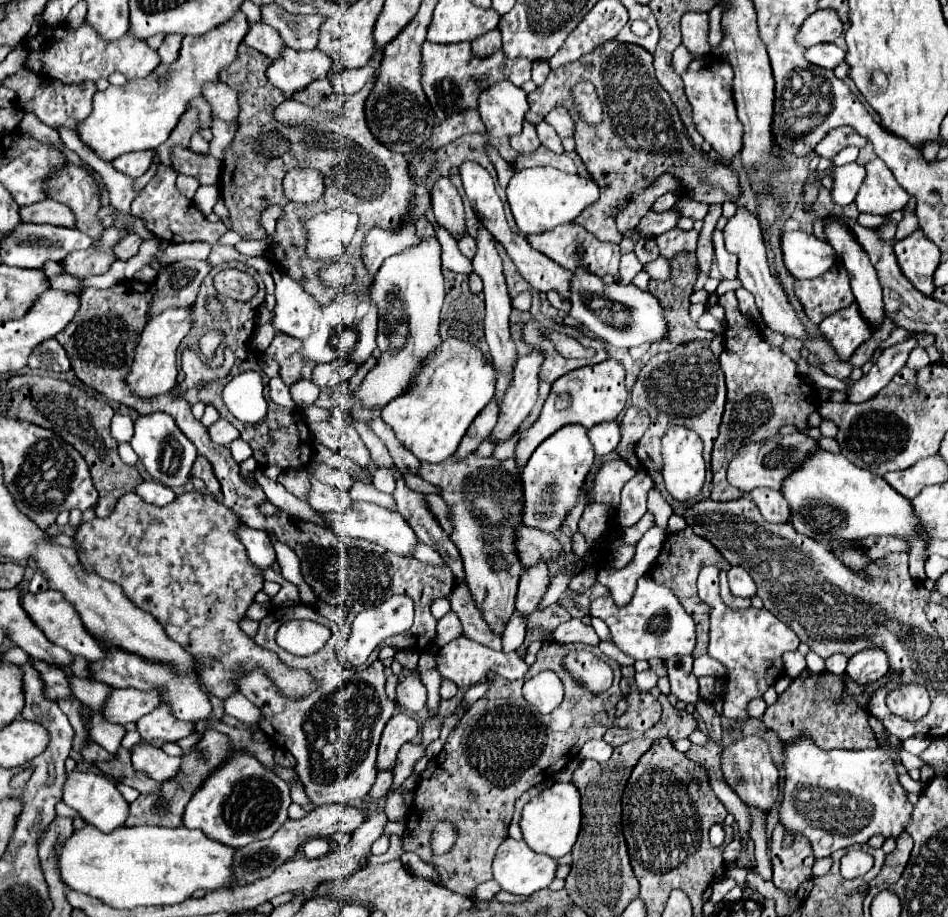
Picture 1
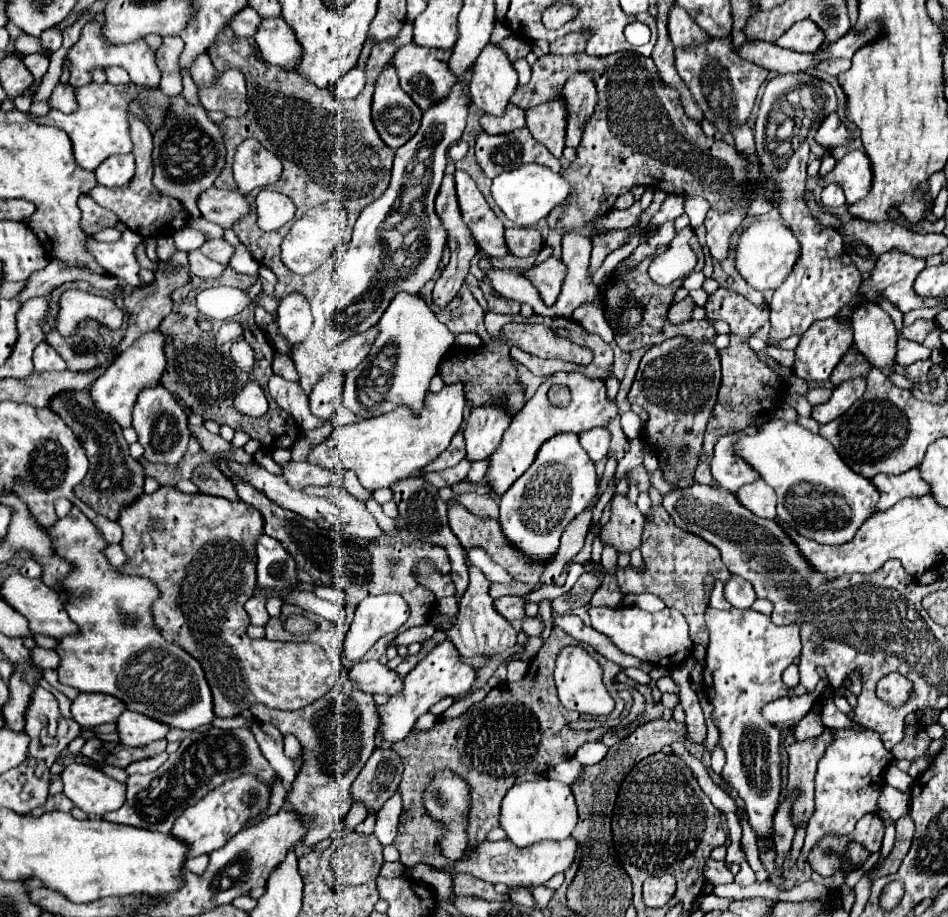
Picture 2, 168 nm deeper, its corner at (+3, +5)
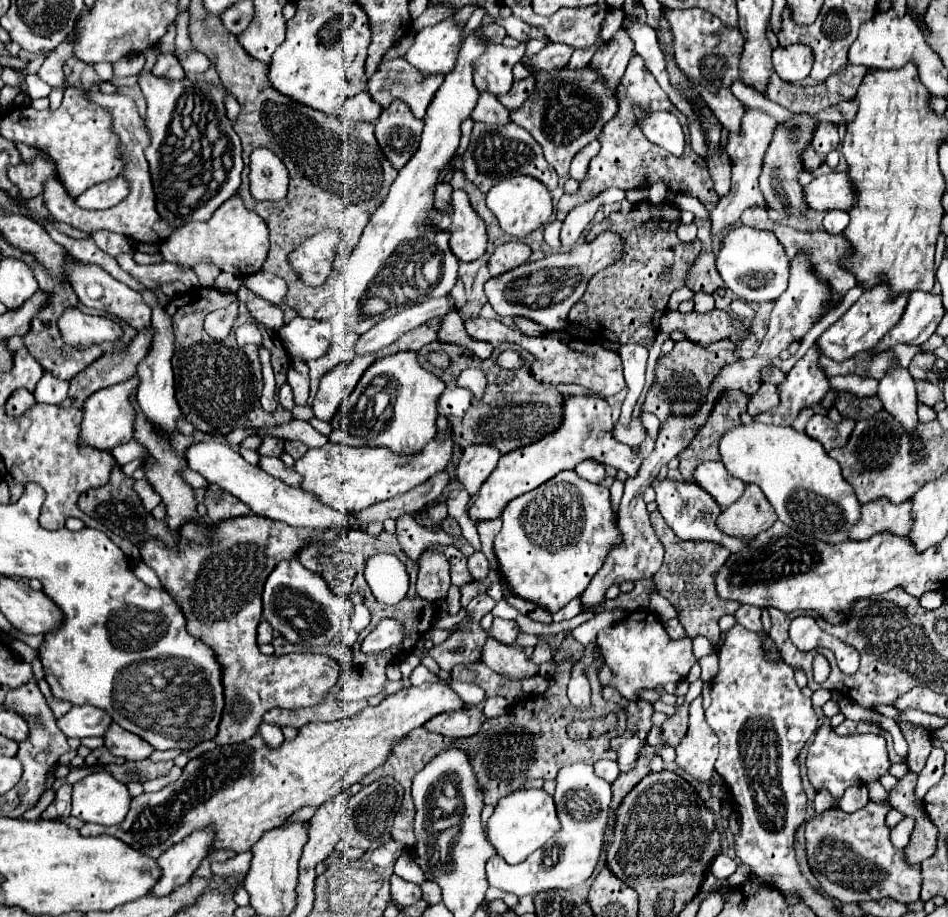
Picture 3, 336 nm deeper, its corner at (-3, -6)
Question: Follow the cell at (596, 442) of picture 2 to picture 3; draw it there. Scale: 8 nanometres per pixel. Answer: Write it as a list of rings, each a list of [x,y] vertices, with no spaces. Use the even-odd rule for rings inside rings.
[[[588,461],[580,463],[574,471],[576,471],[578,477],[582,477],[582,479],[586,479],[590,483],[600,483],[604,479],[604,475],[606,475],[606,471],[604,471],[604,467],[600,463],[588,463]]]

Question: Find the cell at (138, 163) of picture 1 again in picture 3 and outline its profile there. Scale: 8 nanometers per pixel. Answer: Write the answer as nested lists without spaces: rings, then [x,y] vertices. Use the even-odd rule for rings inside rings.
[[[116,177],[116,179],[90,187],[86,193],[76,197],[76,205],[82,209],[90,209],[90,211],[110,209],[116,203],[120,203],[124,197],[126,197],[126,179]]]

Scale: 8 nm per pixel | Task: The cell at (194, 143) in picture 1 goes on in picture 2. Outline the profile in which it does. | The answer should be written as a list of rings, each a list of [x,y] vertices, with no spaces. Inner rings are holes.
[[[186,72],[184,74],[184,78],[182,78],[182,82],[184,82],[184,90],[182,90],[182,98],[190,104],[190,106],[202,106],[202,102],[200,102],[200,98],[198,98],[198,90],[196,90],[196,86],[192,84],[192,78],[190,78],[190,74]]]

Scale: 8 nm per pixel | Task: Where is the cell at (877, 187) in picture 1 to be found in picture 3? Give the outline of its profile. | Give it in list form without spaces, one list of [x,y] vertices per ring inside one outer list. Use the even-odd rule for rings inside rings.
[[[832,171],[828,175],[814,177],[810,185],[802,187],[804,203],[814,211],[846,209],[856,199],[856,191],[846,179],[846,171]]]

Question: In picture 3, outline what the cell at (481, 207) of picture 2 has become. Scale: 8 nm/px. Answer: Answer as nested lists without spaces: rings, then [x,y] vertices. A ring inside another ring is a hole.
[[[452,191],[450,205],[450,215],[444,215],[442,211],[438,215],[438,209],[432,209],[428,221],[432,227],[450,235],[450,249],[460,261],[476,261],[486,251],[486,225],[474,215],[464,191]]]

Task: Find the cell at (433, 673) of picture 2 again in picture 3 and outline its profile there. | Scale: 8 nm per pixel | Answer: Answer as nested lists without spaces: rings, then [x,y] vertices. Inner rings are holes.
[[[424,683],[420,687],[408,687],[394,695],[388,695],[376,707],[366,705],[354,717],[338,719],[332,723],[306,723],[304,727],[298,729],[298,737],[290,741],[284,739],[284,743],[278,749],[270,749],[260,735],[256,735],[254,739],[248,739],[246,743],[238,743],[234,747],[216,747],[198,759],[190,759],[188,765],[184,767],[182,777],[176,783],[170,783],[158,793],[142,793],[134,797],[130,811],[122,823],[112,825],[112,827],[86,823],[80,829],[80,833],[84,837],[112,835],[124,841],[126,845],[134,847],[142,855],[156,857],[156,855],[162,855],[174,843],[184,841],[190,833],[212,829],[214,841],[208,847],[208,857],[214,851],[234,851],[234,853],[250,851],[250,845],[258,841],[258,837],[266,829],[282,825],[294,811],[298,811],[304,805],[320,807],[324,801],[336,797],[344,787],[358,783],[362,775],[382,765],[394,741],[406,737],[412,729],[424,725],[434,715],[444,713],[444,711],[454,711],[458,707],[464,707],[464,703],[448,685]]]

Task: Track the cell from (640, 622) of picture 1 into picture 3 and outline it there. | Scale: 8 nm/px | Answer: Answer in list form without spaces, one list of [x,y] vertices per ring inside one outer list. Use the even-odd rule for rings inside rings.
[[[634,611],[626,615],[620,623],[598,633],[598,643],[602,643],[602,653],[606,665],[612,671],[612,679],[606,683],[628,701],[638,701],[642,689],[656,689],[668,681],[684,681],[690,667],[696,663],[692,653],[692,641],[674,641],[668,637],[662,621],[652,611]]]

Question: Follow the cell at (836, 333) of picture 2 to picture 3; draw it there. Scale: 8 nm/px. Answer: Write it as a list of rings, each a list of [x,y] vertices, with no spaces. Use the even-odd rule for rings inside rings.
[[[814,347],[792,367],[786,379],[778,385],[780,405],[772,407],[760,415],[754,415],[754,421],[776,423],[776,425],[792,425],[798,413],[806,407],[812,407],[822,399],[826,389],[830,389],[826,375],[818,369],[818,351]]]

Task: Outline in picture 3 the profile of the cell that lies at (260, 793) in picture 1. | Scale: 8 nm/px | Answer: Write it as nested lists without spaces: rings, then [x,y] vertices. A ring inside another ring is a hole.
[[[200,831],[186,837],[182,843],[166,849],[158,859],[158,867],[162,871],[158,883],[150,889],[150,895],[170,895],[180,885],[190,881],[192,873],[198,869],[200,861],[206,857],[206,847],[210,845],[208,839],[210,831]]]

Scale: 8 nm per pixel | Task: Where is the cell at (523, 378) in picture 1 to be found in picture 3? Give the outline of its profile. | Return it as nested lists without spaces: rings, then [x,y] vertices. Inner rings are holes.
[[[466,447],[454,477],[470,495],[474,495],[478,493],[482,481],[494,471],[498,459],[500,455],[494,447]]]

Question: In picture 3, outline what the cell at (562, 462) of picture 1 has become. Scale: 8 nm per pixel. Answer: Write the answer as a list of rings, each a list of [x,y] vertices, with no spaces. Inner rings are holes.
[[[574,471],[558,473],[538,489],[512,499],[504,507],[500,519],[502,529],[494,539],[494,555],[498,559],[498,569],[504,583],[516,597],[532,601],[552,615],[582,595],[592,577],[604,565],[606,555],[622,543],[622,533],[616,525],[610,491],[604,485],[594,485],[578,479]]]

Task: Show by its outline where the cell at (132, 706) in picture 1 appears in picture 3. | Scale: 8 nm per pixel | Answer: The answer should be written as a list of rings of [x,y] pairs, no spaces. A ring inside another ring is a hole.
[[[92,705],[72,707],[64,717],[56,721],[58,729],[66,737],[78,737],[78,739],[102,737],[110,723],[112,723],[110,715],[106,715],[106,711],[96,709]]]

